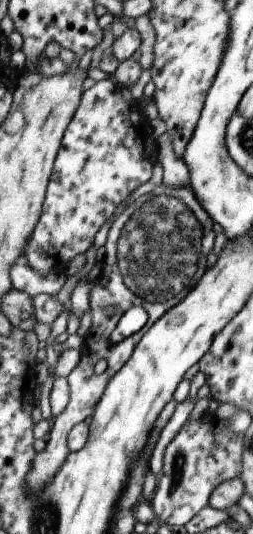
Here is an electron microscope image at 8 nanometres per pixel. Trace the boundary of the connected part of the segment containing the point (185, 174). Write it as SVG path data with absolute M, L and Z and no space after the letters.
M165 132L158 139L157 156L163 167L162 183L168 187L189 187L190 174L183 159L177 158L171 134Z

